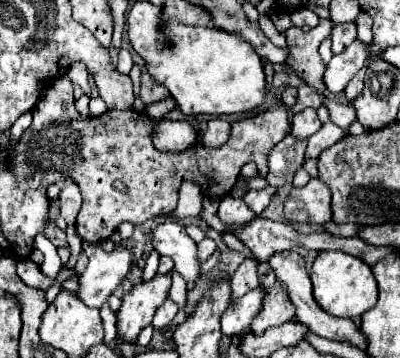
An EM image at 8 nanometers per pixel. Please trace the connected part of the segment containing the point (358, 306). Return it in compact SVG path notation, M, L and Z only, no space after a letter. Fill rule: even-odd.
M319 251L313 269L311 269L311 281L313 281L313 295L317 303L335 317L347 317L357 319L377 303L377 281L369 265L365 261L341 253L341 251Z

